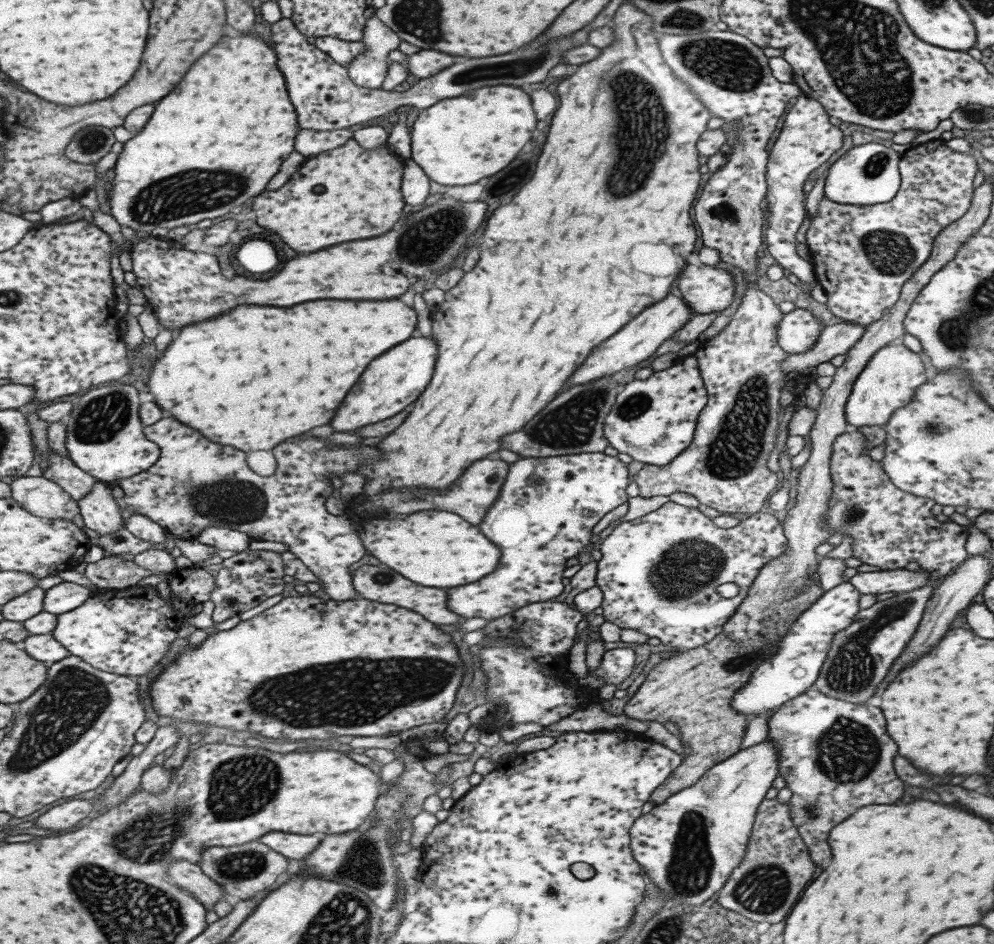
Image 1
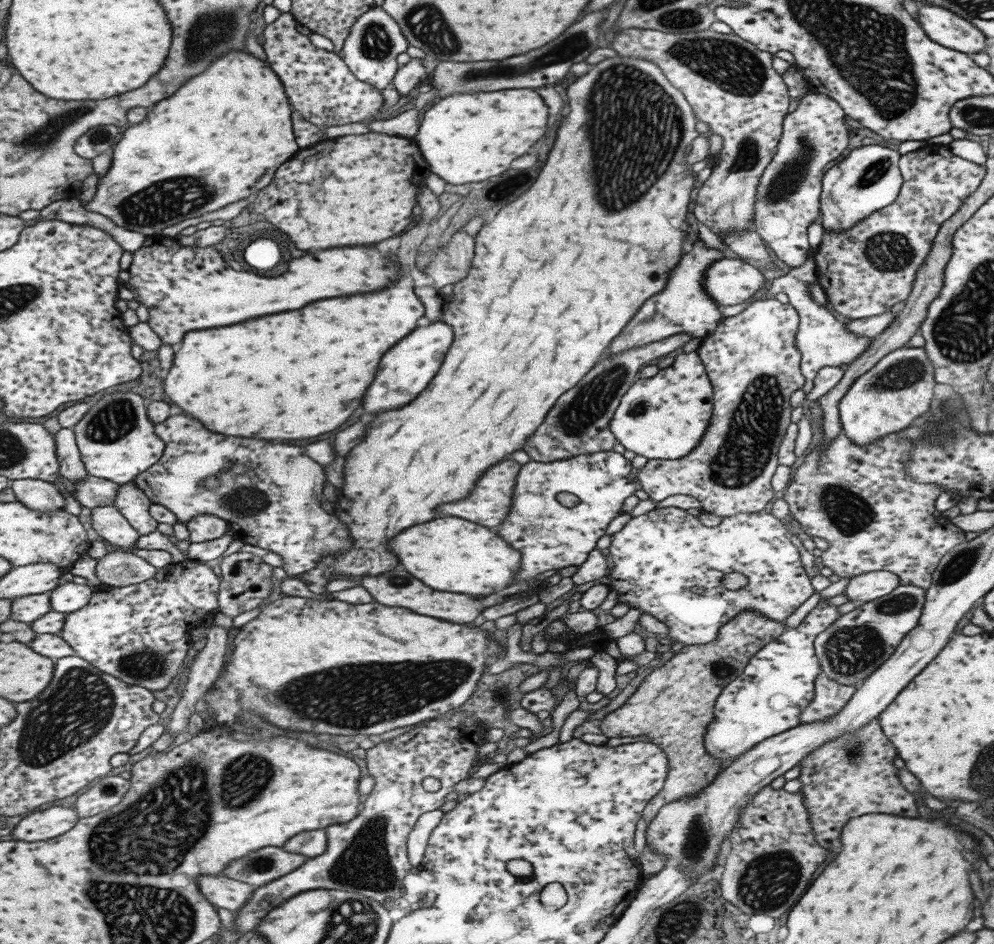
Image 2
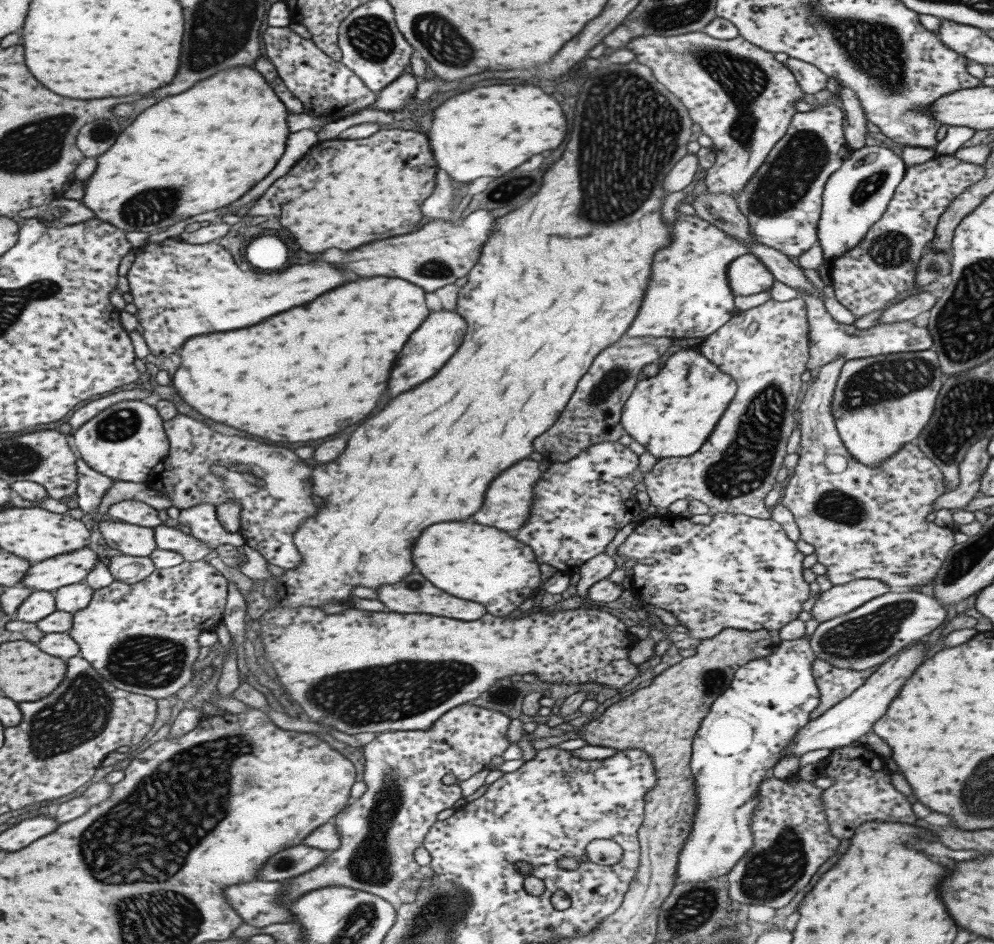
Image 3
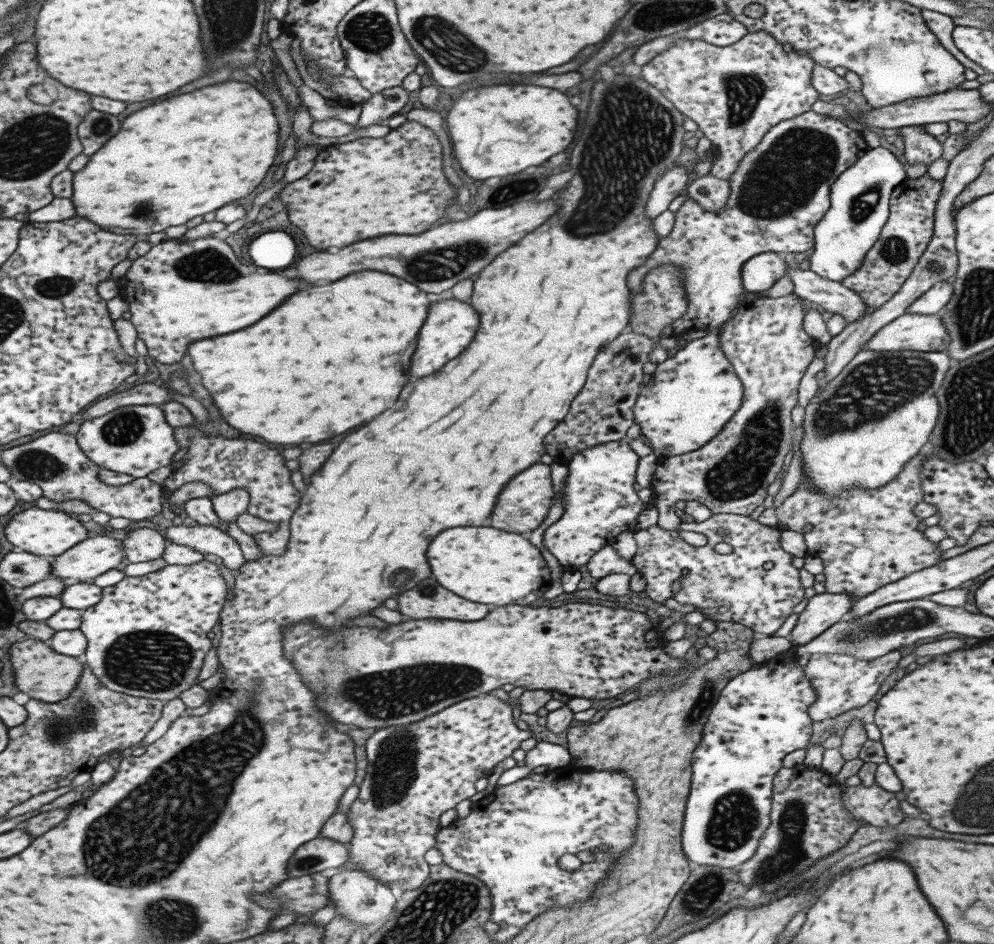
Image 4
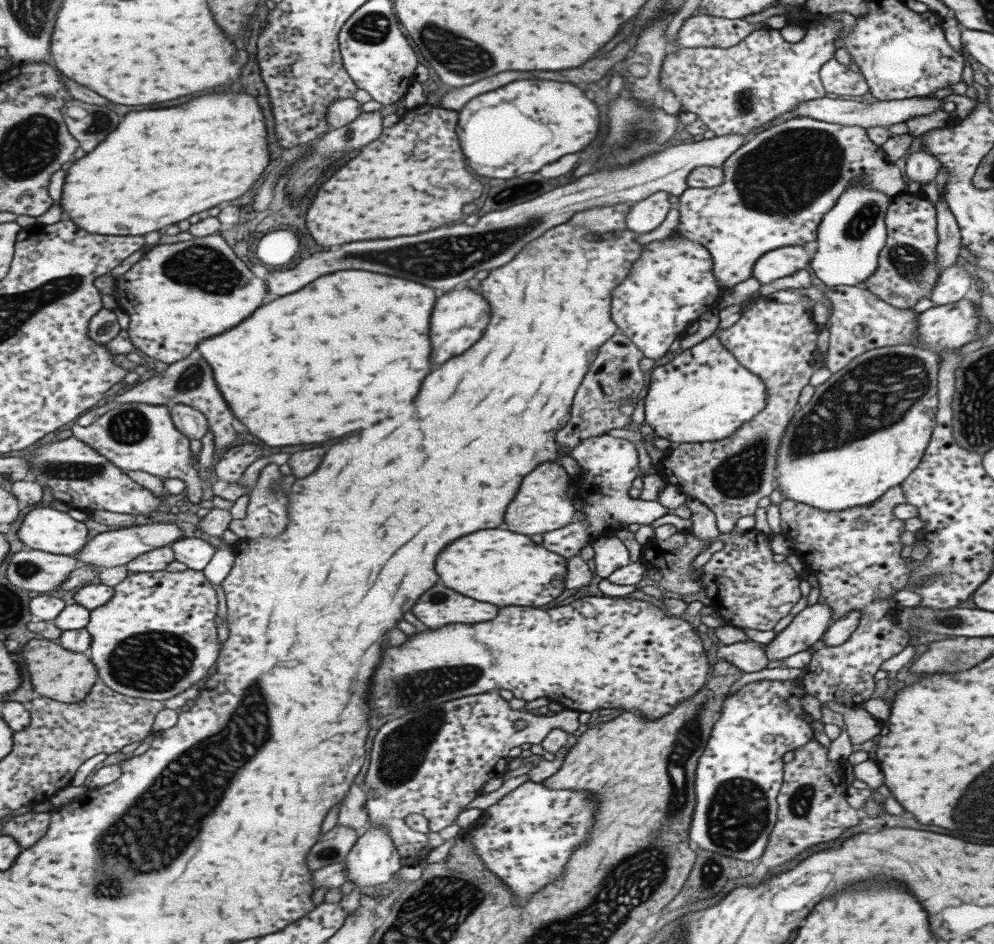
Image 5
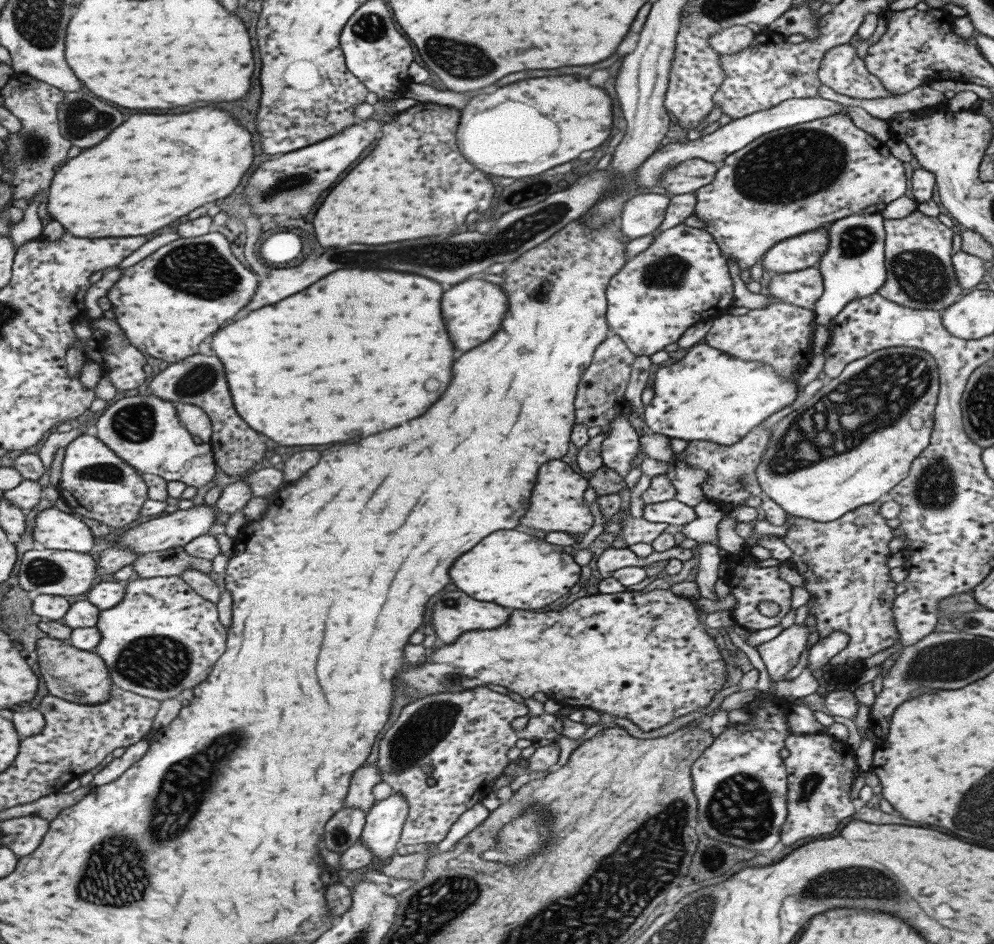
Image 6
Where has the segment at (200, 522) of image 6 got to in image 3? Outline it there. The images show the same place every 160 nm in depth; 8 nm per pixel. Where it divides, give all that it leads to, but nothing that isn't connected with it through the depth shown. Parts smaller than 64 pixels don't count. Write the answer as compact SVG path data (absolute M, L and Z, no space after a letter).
M82 548L40 563L34 563L22 583L35 591L51 591L61 587L83 583L90 570L99 562L97 552Z

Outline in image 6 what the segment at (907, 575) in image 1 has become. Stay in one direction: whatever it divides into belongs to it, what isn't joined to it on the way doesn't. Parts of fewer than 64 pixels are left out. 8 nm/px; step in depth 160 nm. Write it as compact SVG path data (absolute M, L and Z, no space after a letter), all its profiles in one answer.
M793 623L771 640L757 645L756 650L771 682L782 680L783 674L797 664L799 654L805 650L805 643L810 638L811 634L805 623Z

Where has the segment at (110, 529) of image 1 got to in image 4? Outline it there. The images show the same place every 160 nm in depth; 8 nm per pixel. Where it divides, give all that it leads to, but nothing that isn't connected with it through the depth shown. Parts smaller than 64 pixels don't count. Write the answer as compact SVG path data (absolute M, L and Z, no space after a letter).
M155 528L133 529L124 539L127 560L130 563L139 563L164 558L166 543Z

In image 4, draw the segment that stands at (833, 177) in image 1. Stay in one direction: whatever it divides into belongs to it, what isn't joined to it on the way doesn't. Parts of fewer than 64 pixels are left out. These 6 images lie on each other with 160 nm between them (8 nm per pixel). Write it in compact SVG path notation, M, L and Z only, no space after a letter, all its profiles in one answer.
M883 147L868 148L856 161L843 170L829 187L829 208L814 226L814 245L808 252L808 269L817 276L829 281L843 281L846 276L854 273L862 263L865 253L878 239L879 231L888 217L888 200L891 191L906 179L903 166L899 160Z

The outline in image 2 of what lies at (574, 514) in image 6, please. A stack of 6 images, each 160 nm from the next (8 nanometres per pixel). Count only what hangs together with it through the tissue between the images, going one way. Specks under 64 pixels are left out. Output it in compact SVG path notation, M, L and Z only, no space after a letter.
M503 460L503 462L497 462L495 466L489 466L489 470L485 470L477 478L477 482L473 484L471 492L463 500L451 502L451 504L441 504L441 506L437 506L435 512L449 514L449 516L457 516L457 518L465 518L465 520L475 522L475 524L481 524L485 528L497 526L509 512L513 482L515 482L515 476L517 476L520 468L521 465L516 461L513 462L513 460Z

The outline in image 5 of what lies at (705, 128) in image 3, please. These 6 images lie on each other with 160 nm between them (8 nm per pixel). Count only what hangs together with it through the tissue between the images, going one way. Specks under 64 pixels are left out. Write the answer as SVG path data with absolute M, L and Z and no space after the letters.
M828 15L824 24L816 24L806 29L803 38L795 43L783 41L779 30L767 27L755 29L743 40L729 48L677 48L663 57L659 69L659 85L661 90L668 88L680 102L680 110L693 112L711 130L714 136L740 134L748 136L750 130L763 126L784 116L794 107L807 100L825 96L823 85L819 79L820 66L833 58L837 48L838 32L842 26L833 15Z

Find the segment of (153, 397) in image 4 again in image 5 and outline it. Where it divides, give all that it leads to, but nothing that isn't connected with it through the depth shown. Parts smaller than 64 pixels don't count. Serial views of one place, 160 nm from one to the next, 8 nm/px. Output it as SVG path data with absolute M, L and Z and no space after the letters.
M183 358L180 361L170 364L163 373L156 374L153 377L136 384L132 389L125 391L121 395L111 398L101 407L95 407L93 412L97 412L97 416L101 417L108 414L116 405L129 402L143 402L151 405L166 405L184 404L195 408L203 414L206 419L206 424L213 434L214 450L223 450L225 446L229 446L231 442L237 440L235 430L231 426L231 412L227 408L227 404L223 402L221 394L217 392L213 378L211 378L211 368L207 366L207 362L203 362L201 358L191 360L191 358Z

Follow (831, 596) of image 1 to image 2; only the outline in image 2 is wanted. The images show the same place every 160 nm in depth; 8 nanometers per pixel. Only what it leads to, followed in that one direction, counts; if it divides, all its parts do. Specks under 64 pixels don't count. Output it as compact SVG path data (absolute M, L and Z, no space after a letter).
M821 597L798 626L785 629L777 638L765 643L765 646L762 646L747 661L742 674L737 675L720 690L714 704L714 717L704 732L704 747L710 755L719 759L722 767L757 742L772 737L774 734L785 732L799 724L798 714L813 698L814 680L820 673L820 664L814 653L813 641L820 632L829 628L829 625L834 624L840 617L837 607L829 605Z

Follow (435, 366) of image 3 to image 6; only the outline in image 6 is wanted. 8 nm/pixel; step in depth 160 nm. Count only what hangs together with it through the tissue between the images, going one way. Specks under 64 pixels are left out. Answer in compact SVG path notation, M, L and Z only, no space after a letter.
M479 277L467 278L457 286L451 286L447 292L443 292L441 318L447 328L449 340L453 342L457 352L471 350L473 346L479 346L481 342L485 342L501 325L505 310L507 310L507 297L501 291L501 287L485 282Z

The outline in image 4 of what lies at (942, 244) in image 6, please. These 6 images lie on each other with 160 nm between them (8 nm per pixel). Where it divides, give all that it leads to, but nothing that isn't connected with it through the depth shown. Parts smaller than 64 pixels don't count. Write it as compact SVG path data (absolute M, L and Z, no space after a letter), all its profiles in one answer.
M925 172L915 180L906 178L891 191L888 217L878 239L867 250L858 269L841 281L841 285L859 295L867 307L876 309L898 292L923 254L932 235L934 210L941 187L942 180L933 180Z

